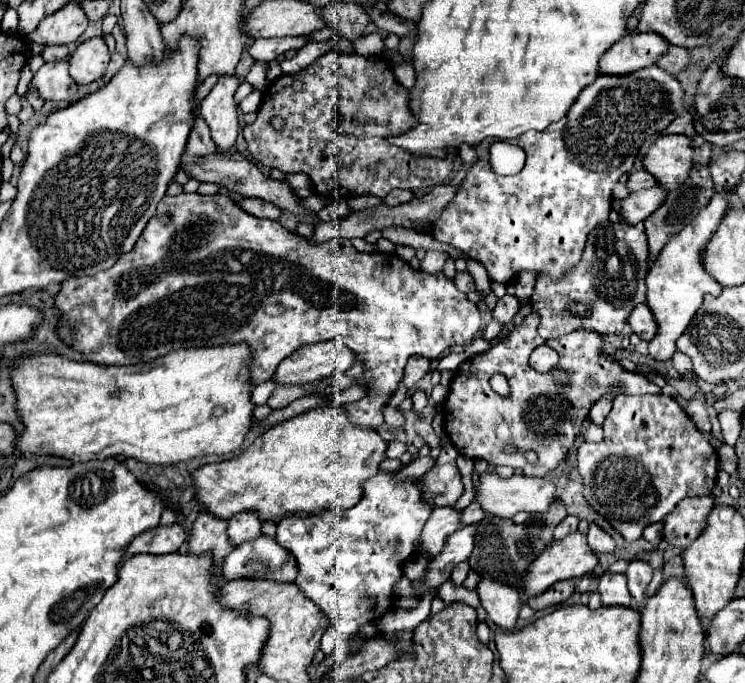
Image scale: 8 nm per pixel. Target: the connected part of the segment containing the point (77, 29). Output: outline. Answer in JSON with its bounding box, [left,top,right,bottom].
[25,3,89,57]

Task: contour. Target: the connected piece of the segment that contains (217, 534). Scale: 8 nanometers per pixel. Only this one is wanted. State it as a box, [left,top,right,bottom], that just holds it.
[189,511,233,567]

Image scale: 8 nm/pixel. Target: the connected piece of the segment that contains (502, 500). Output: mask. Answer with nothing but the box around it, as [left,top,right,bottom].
[473,469,555,519]

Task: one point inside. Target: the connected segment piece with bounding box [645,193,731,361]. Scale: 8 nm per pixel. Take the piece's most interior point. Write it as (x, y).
(676, 283)

